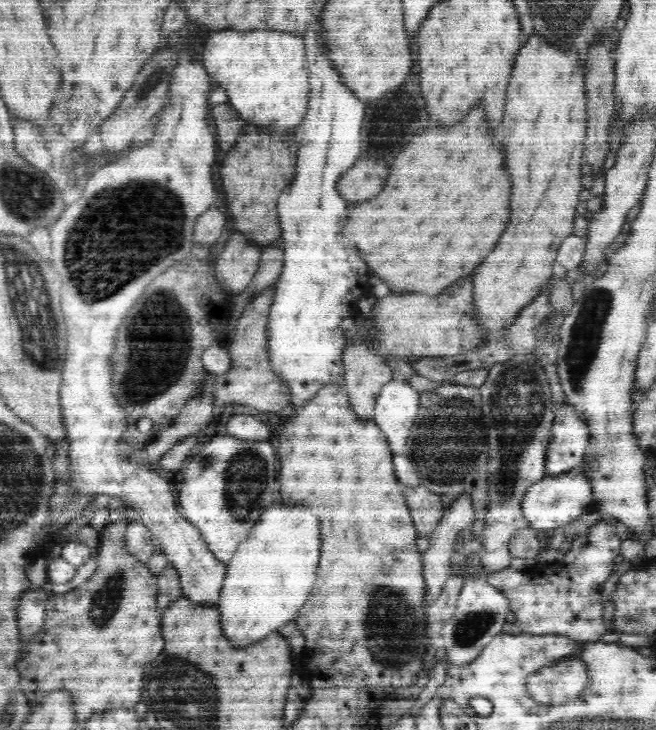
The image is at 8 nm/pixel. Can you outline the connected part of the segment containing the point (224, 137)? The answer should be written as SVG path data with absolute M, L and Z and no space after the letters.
M227 103L211 107L212 126L215 128L216 142L220 150L229 151L245 127L244 121L238 119L233 108Z

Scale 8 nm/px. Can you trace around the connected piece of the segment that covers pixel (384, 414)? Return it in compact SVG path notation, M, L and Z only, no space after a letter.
M398 378L380 388L375 402L374 422L386 434L394 454L402 454L406 450L410 430L416 427L419 400L419 392Z

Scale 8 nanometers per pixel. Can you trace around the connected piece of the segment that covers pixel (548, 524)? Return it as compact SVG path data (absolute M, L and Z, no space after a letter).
M578 468L563 475L549 475L542 480L534 481L528 486L528 492L521 501L521 514L525 522L532 530L536 530L540 536L549 534L554 529L564 527L569 522L577 521L578 516L591 507L592 491L589 490L588 479Z

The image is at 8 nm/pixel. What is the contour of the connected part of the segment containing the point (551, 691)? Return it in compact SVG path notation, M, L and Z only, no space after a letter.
M566 655L542 666L525 680L525 692L540 704L566 704L576 700L590 684L587 662L582 655Z

